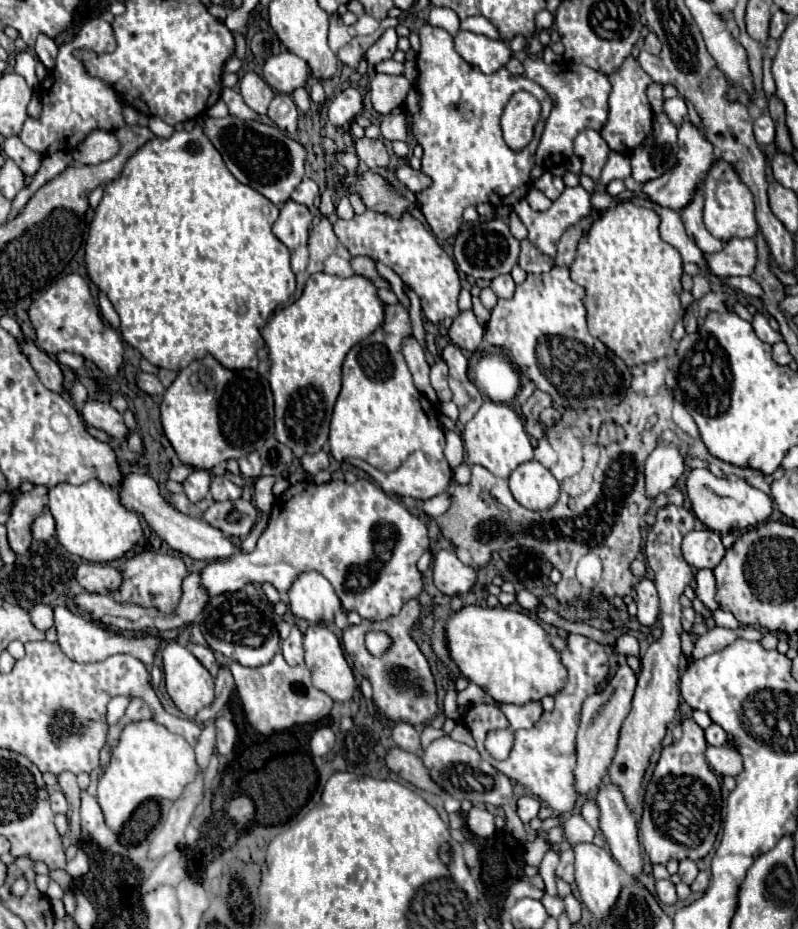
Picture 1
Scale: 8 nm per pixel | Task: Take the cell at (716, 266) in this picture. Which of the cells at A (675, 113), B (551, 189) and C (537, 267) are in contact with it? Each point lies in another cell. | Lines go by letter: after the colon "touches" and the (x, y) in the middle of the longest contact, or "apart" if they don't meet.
A: apart
B: apart
C: apart

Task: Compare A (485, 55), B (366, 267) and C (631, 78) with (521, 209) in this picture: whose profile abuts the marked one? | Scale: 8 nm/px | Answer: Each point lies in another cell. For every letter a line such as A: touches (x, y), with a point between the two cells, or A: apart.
A: apart
B: apart
C: apart

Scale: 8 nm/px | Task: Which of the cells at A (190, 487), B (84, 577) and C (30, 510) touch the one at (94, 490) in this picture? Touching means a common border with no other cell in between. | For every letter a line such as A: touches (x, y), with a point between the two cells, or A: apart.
A: apart
B: touches (99, 562)
C: touches (48, 498)

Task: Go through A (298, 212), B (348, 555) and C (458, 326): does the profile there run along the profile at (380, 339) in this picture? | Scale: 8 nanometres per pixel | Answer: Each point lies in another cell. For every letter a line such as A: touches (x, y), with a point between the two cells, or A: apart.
A: apart
B: touches (381, 488)
C: apart

